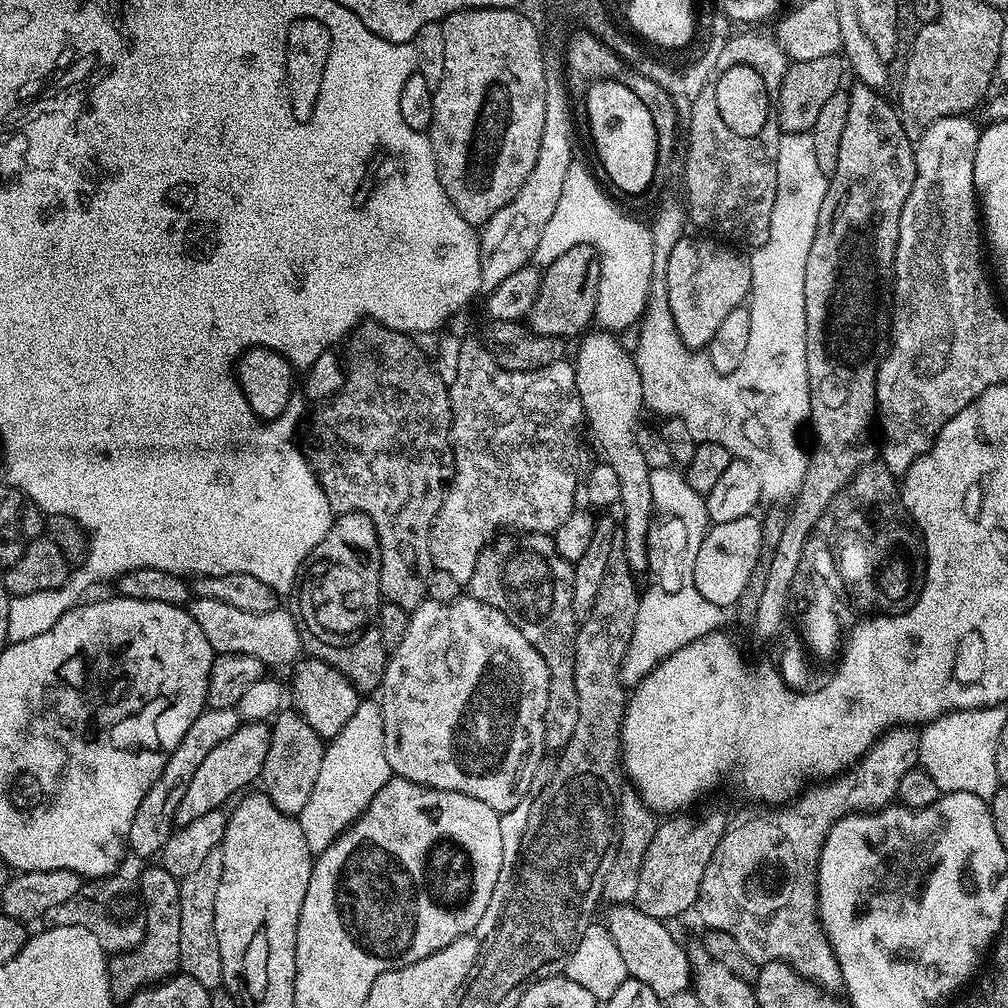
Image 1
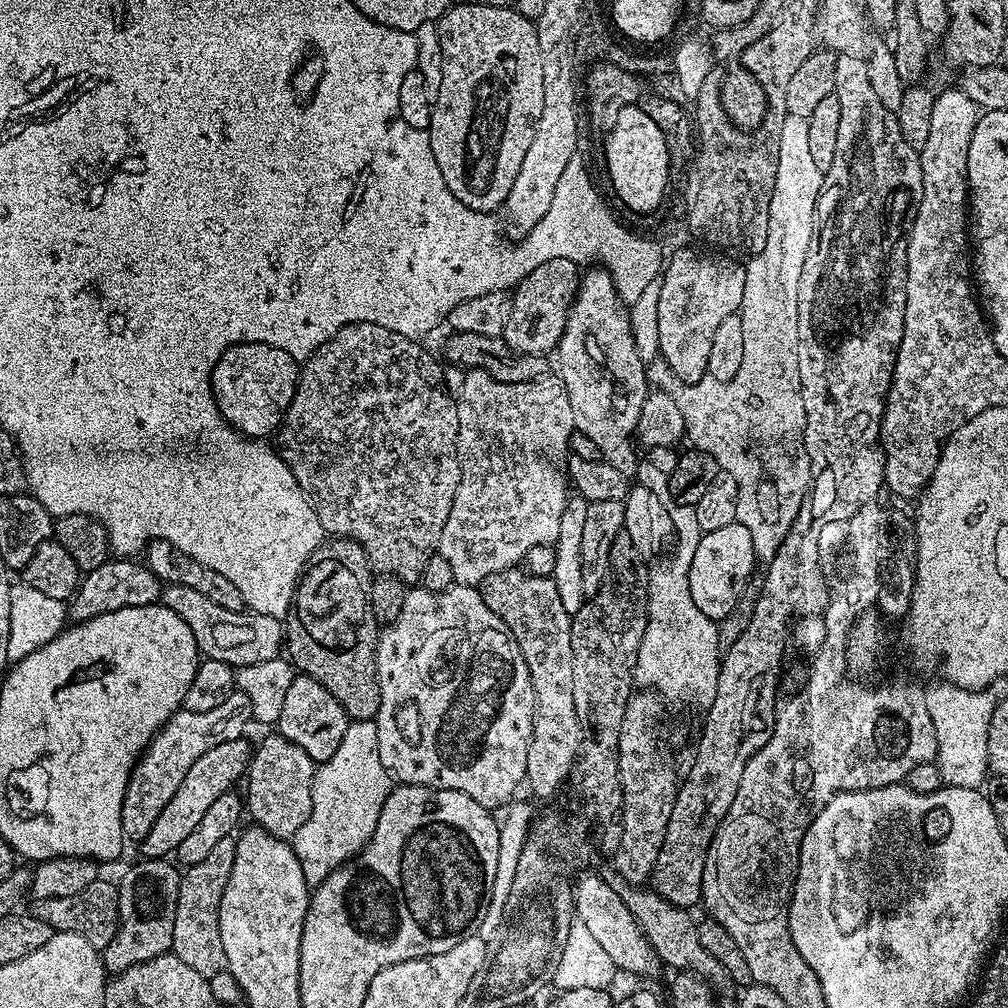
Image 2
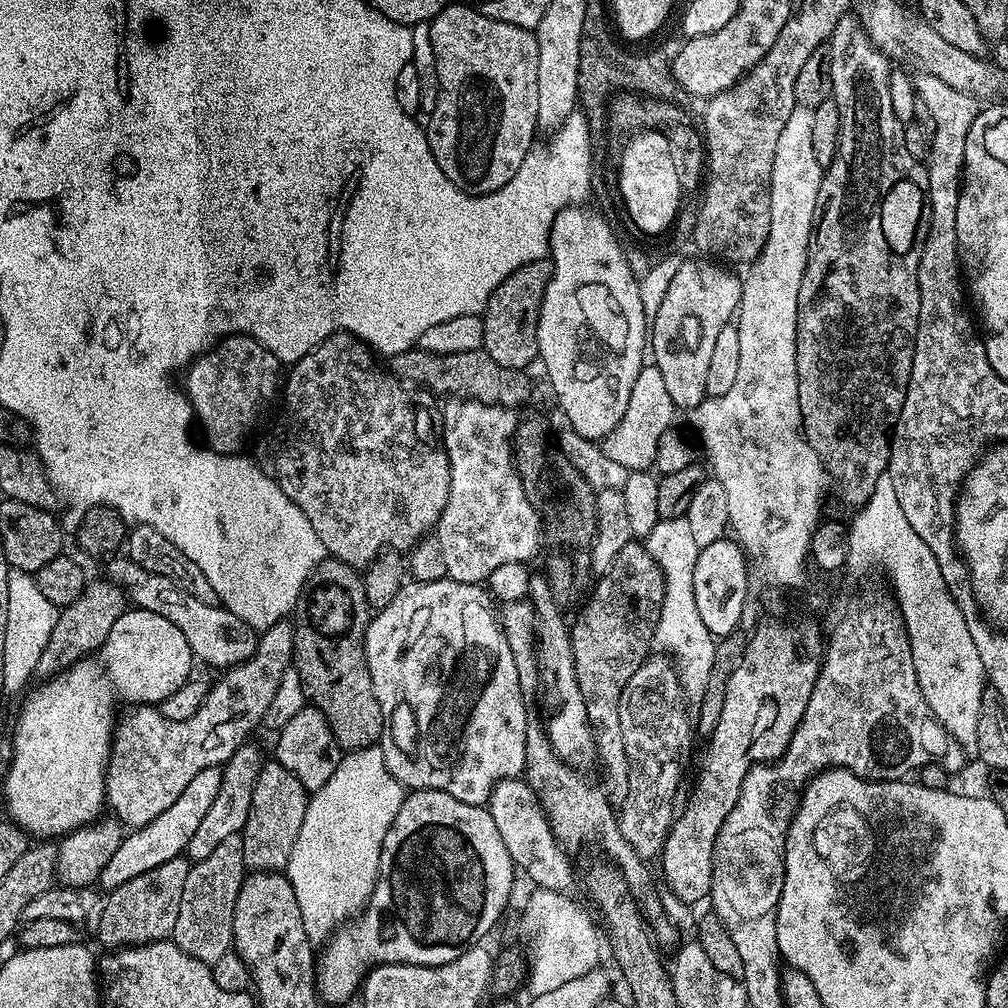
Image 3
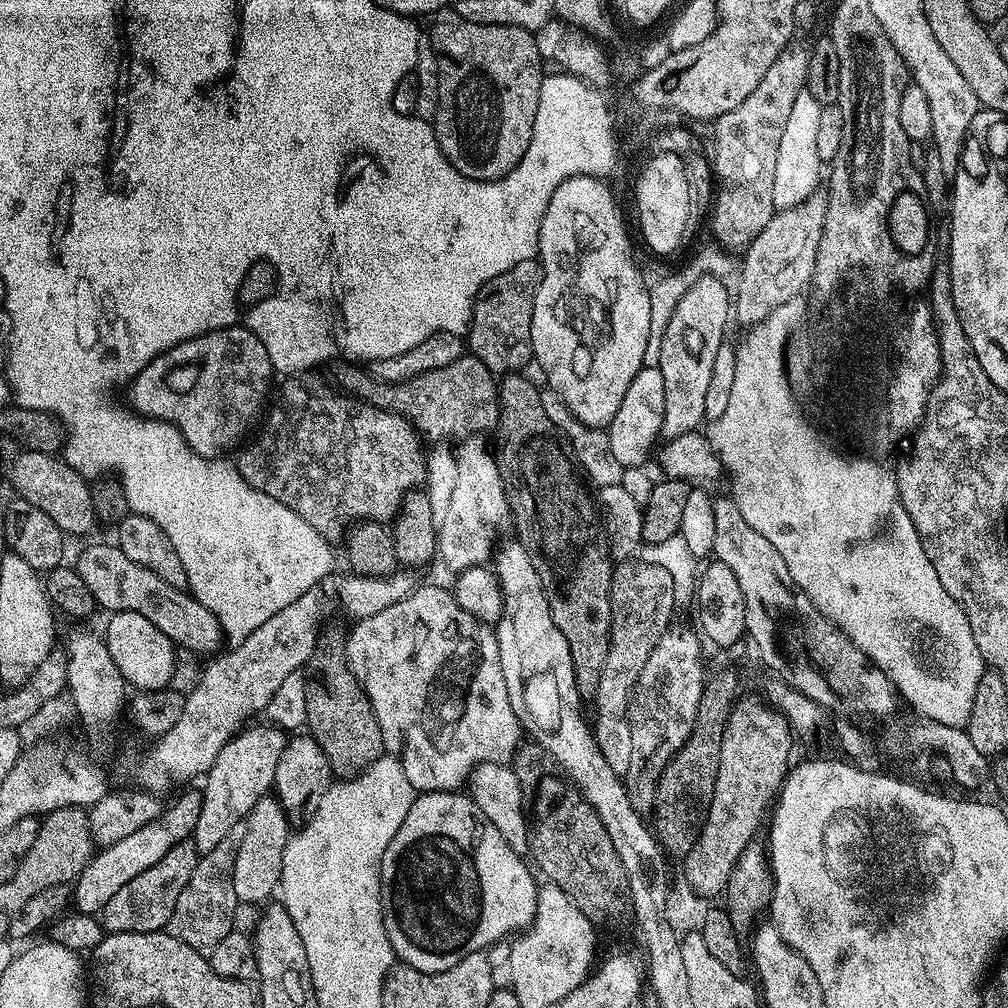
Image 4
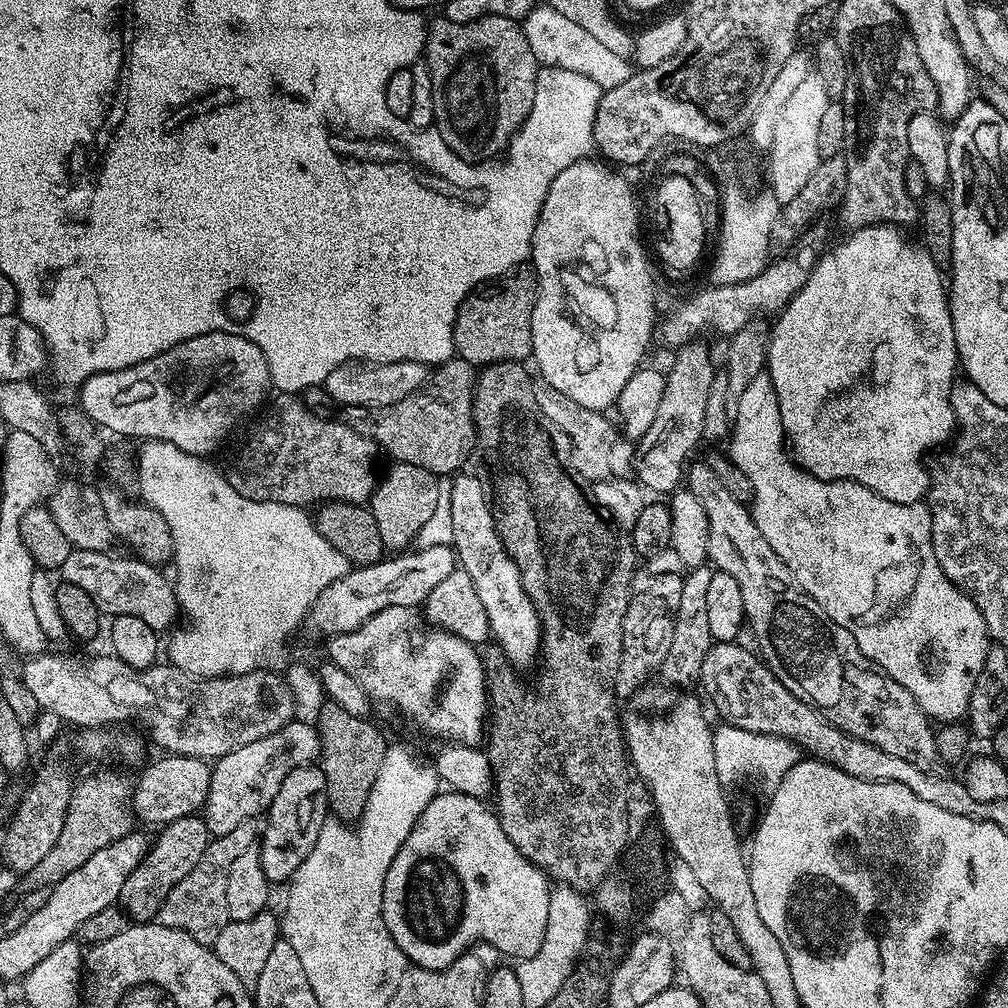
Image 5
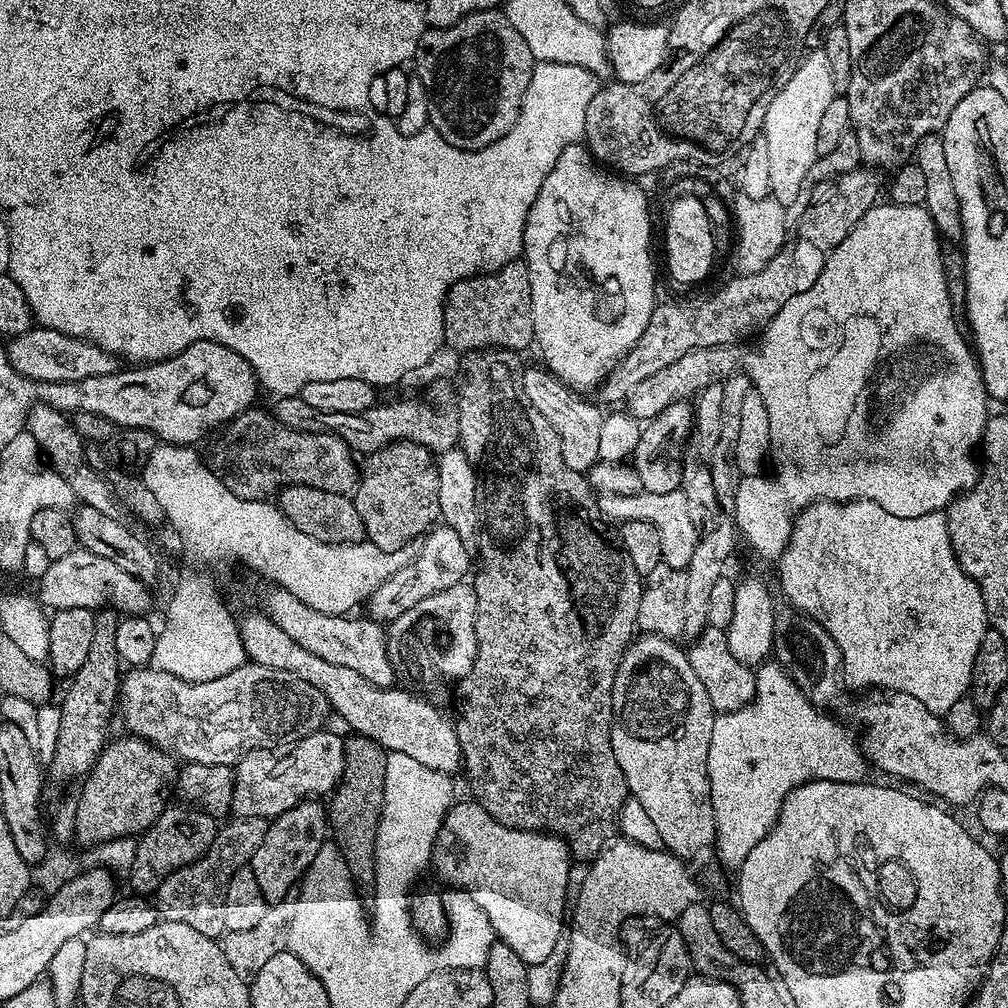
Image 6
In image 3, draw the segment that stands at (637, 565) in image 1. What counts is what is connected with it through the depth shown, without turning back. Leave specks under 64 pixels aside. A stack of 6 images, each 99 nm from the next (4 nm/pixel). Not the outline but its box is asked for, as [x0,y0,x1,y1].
[536,206,650,442]

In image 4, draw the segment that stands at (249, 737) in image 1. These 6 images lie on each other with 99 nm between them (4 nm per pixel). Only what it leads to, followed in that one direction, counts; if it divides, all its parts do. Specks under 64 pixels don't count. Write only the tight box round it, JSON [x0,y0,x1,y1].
[70,791,200,914]

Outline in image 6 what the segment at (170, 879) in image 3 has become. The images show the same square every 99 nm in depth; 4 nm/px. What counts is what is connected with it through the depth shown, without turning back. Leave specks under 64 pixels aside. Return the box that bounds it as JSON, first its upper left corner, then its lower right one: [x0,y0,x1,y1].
[130,807,218,893]

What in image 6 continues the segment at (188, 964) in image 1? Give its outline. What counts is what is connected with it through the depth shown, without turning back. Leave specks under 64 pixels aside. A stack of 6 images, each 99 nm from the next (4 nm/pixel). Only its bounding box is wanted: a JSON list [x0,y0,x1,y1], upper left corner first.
[154,816,269,938]

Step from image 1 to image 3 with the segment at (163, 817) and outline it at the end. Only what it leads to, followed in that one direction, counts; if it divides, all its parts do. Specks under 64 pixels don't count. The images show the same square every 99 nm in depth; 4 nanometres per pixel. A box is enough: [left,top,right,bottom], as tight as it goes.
[104,618,294,830]

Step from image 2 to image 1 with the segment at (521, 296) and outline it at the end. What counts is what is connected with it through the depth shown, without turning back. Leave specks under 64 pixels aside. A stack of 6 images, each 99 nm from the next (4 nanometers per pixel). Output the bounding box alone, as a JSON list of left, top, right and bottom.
[526,244,600,337]

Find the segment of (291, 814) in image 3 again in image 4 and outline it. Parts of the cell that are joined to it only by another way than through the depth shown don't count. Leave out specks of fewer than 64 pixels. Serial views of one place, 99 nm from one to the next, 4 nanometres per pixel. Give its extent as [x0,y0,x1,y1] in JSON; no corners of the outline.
[234,794,290,905]

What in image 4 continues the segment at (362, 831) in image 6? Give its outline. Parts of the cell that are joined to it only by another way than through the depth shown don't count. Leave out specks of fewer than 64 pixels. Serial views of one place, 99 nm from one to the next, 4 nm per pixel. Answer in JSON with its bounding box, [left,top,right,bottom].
[302,639,385,777]

